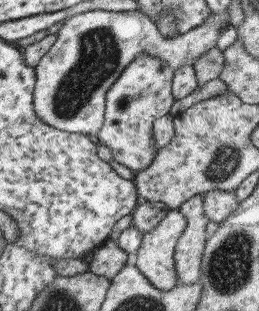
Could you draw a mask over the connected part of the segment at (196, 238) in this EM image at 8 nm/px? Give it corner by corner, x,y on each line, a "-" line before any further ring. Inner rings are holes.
198,194
185,200
178,208
187,218
186,228
176,243
173,256
178,285
199,282
200,265
208,238
206,225
210,221
203,204
203,194

